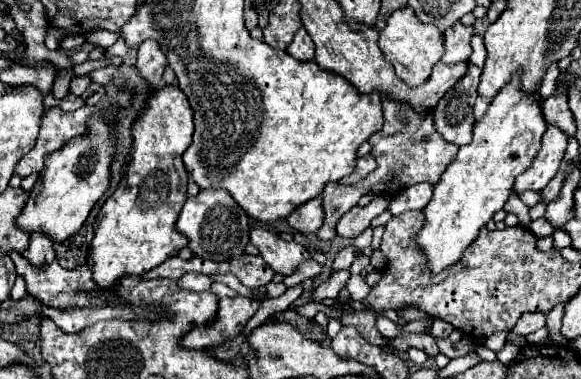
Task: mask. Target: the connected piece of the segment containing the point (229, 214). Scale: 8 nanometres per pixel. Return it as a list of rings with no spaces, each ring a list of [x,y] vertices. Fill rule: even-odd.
[[[220,189],[200,191],[196,197],[188,197],[184,209],[176,221],[178,233],[188,237],[188,249],[210,261],[230,261],[244,255],[244,247],[250,243],[250,219],[248,215],[232,201],[230,193]]]

